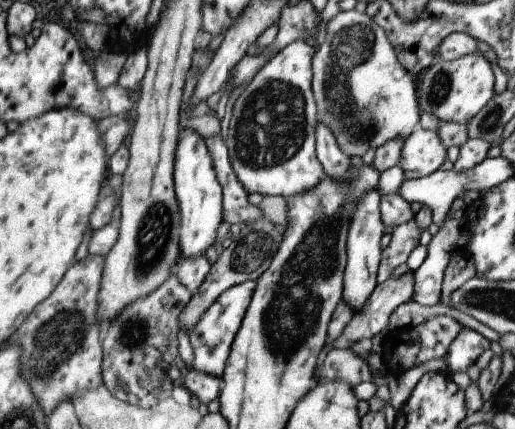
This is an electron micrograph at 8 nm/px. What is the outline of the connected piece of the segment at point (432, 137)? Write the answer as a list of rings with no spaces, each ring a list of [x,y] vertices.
[[[416,126],[401,147],[399,165],[404,173],[404,179],[431,175],[446,159],[446,152],[447,148],[438,139],[436,131]]]

